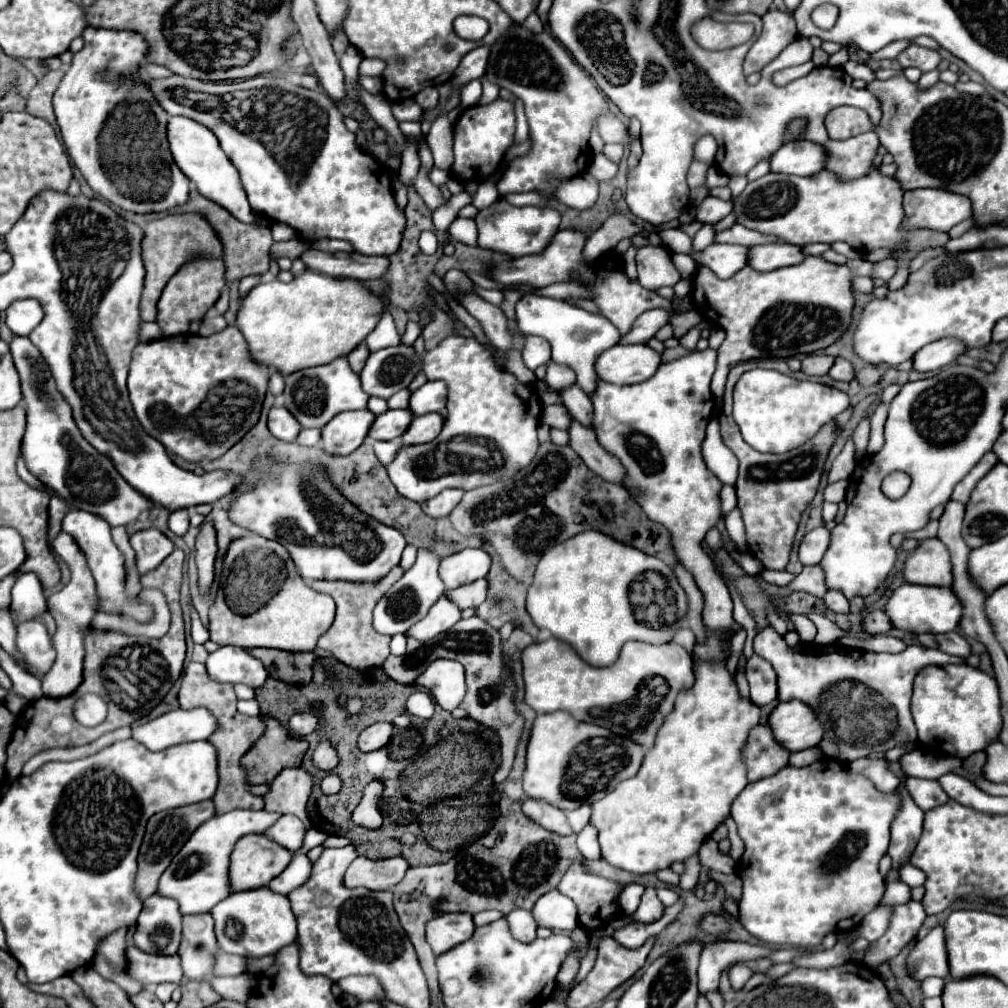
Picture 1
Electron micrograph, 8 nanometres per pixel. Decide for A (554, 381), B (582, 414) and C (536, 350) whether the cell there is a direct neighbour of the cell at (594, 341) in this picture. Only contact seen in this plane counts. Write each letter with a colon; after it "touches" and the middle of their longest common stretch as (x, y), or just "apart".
A: touches (566, 367)
B: touches (582, 389)
C: touches (542, 339)

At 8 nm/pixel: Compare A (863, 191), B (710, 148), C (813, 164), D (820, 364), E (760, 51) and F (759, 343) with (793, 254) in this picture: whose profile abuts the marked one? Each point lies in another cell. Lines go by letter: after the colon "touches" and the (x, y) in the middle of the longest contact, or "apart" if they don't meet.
A: touches (792, 244)
B: apart
C: apart
D: apart
E: apart
F: touches (776, 268)

